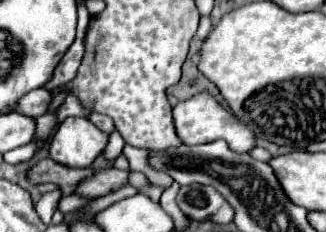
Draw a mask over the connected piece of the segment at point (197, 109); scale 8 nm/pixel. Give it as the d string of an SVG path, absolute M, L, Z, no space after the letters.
M200 92L184 102L178 102L174 106L174 124L176 124L176 132L182 138L184 144L188 146L196 146L196 144L208 144L214 142L218 138L226 140L228 146L238 152L238 154L246 154L252 148L256 148L256 136L254 132L240 122L228 108L224 108L212 94L208 92Z

